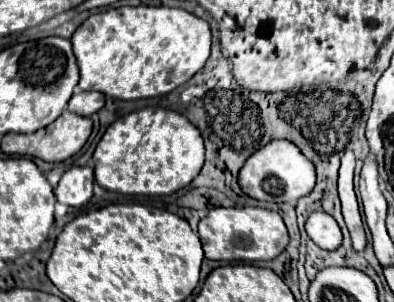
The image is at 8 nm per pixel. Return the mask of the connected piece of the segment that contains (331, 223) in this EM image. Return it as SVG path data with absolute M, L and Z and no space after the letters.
M313 213L307 223L305 223L307 235L315 241L315 245L319 245L321 249L327 251L335 251L341 243L343 243L343 235L341 235L341 227L337 225L337 221L333 217L329 217L329 213Z

